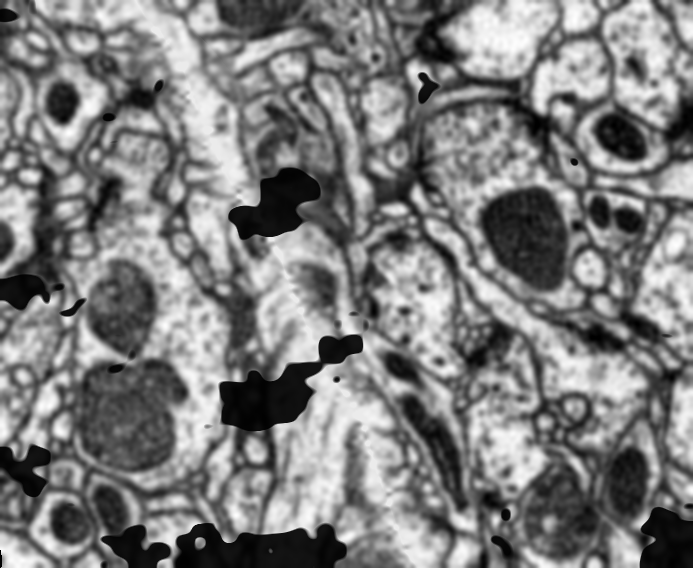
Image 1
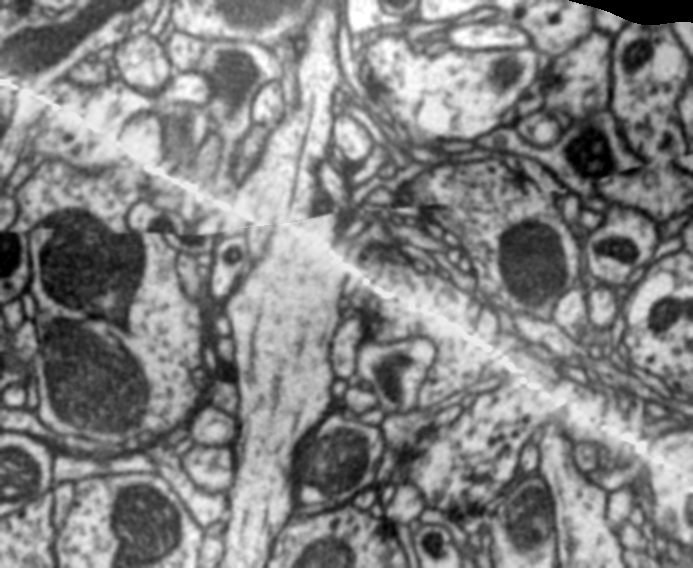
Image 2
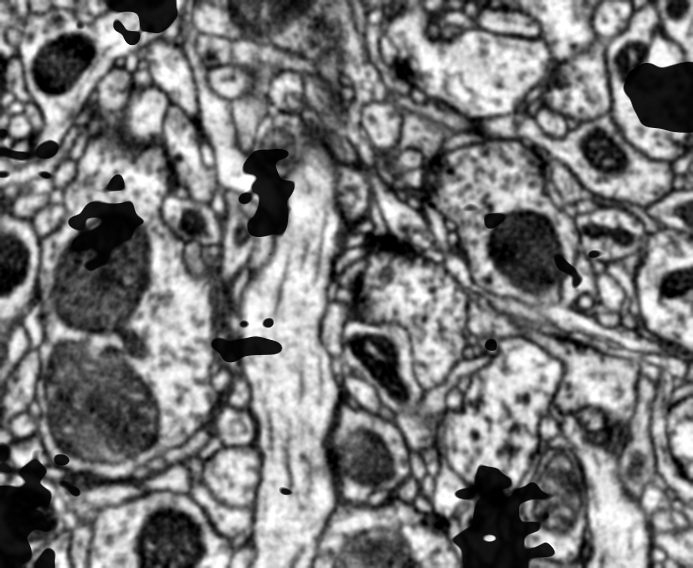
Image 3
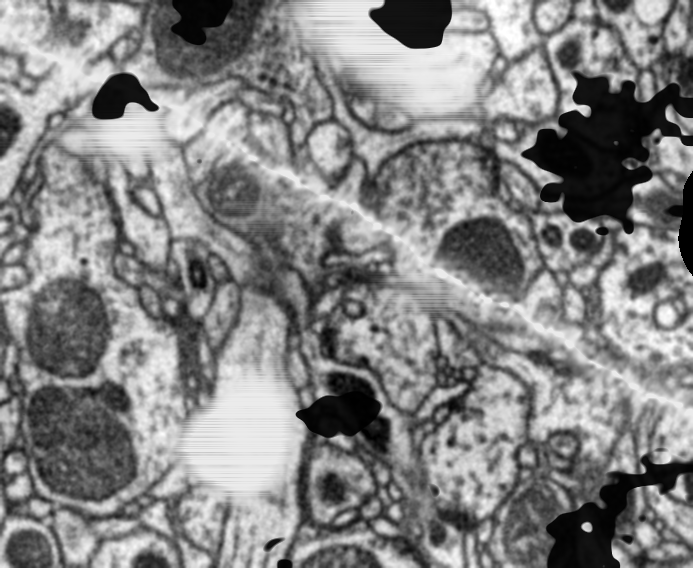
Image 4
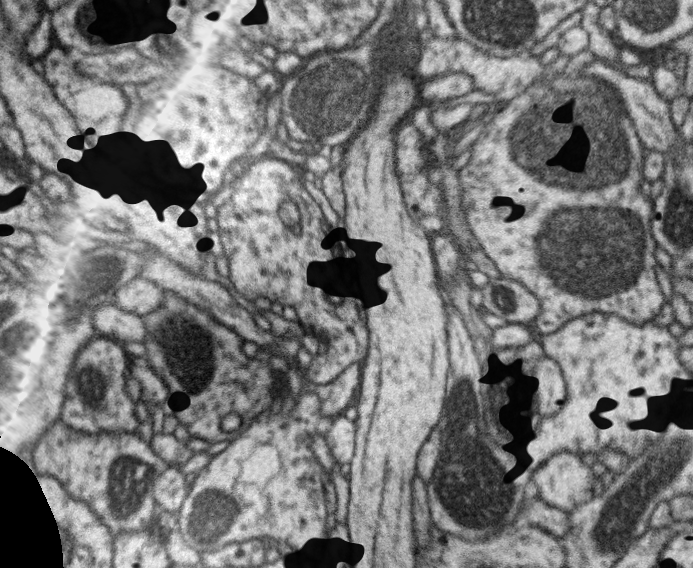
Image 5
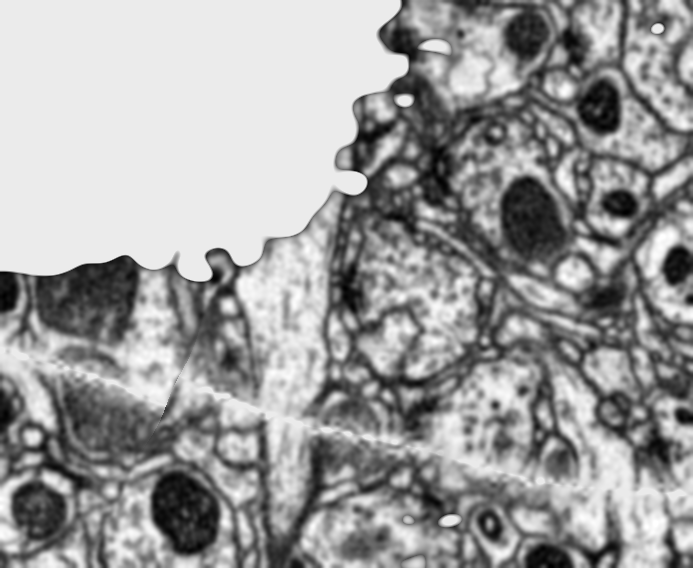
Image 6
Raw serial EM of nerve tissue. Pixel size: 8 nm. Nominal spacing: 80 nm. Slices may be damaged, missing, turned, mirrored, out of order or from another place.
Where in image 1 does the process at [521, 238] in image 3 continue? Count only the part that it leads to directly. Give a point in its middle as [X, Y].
[524, 226]

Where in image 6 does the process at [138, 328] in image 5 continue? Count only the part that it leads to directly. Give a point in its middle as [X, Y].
[604, 257]

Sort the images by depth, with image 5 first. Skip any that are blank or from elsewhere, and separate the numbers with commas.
5, 6, 2, 3, 4, 1

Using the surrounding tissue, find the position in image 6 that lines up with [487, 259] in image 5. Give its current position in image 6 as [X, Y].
[173, 289]

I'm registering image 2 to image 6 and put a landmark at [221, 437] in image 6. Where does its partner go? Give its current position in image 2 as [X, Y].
[189, 449]

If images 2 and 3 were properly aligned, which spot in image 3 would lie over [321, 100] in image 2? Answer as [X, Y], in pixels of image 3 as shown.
[339, 86]

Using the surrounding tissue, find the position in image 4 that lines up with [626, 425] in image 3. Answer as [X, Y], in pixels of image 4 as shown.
[607, 450]

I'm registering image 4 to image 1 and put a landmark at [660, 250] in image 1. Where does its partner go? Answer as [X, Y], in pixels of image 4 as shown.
[619, 272]

